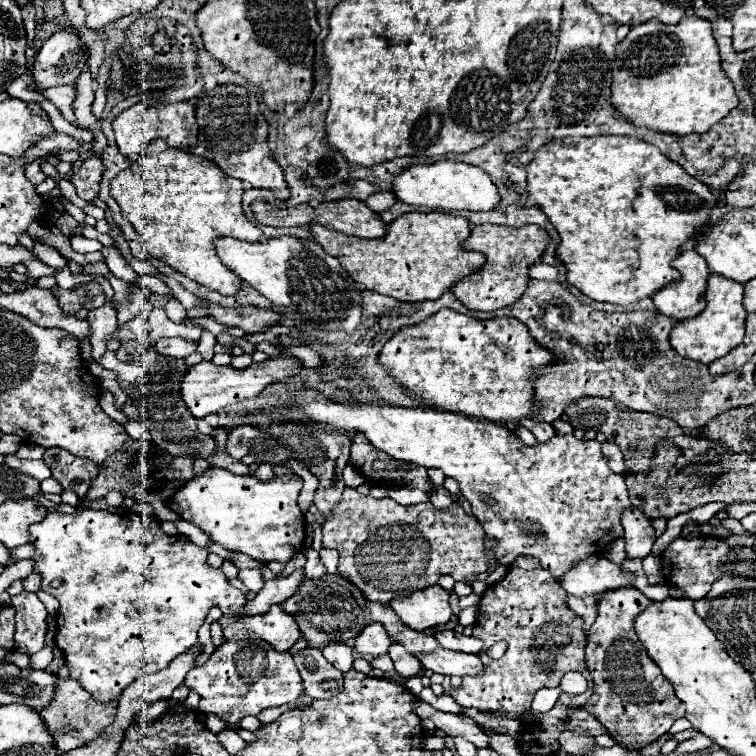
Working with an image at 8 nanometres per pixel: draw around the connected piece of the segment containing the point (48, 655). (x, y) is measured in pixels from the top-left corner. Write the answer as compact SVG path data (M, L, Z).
M46 644L40 652L36 652L36 654L30 656L30 664L28 664L28 668L32 668L32 670L46 670L48 664L50 664L52 660L54 660L52 646Z

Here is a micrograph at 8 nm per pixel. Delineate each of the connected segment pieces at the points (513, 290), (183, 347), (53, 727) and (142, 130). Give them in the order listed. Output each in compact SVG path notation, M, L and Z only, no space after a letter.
M480 224L474 226L468 240L462 242L464 250L482 252L486 256L484 266L474 272L472 276L462 278L452 286L452 294L470 310L494 312L504 306L512 306L522 294L528 284L528 268L540 260L542 252L546 250L550 236L540 226L496 226L496 224Z
M160 338L158 342L156 342L156 350L160 352L160 354L168 354L168 356L172 356L172 358L186 358L186 356L190 356L194 350L196 350L196 342L192 342L192 340L182 340L182 338Z
M58 678L58 680L60 682L58 682L56 696L46 710L40 710L40 716L44 718L50 734L56 740L56 748L62 754L62 752L68 752L72 748L84 746L92 738L98 738L98 734L102 734L100 730L104 730L108 724L114 722L118 702L108 702L108 704L96 702L94 698L90 698L90 694L76 680L72 680L72 678L68 678L68 680Z
M144 102L124 110L120 116L112 120L112 130L116 134L116 144L118 150L128 156L130 160L136 158L138 154L144 152L144 148L156 140L162 138L166 140L168 146L172 148L190 148L196 144L198 136L198 124L194 118L194 106L190 102L178 102L178 104L156 104L156 106L146 106Z

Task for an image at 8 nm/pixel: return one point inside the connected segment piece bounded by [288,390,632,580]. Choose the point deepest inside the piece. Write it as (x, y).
(558, 501)

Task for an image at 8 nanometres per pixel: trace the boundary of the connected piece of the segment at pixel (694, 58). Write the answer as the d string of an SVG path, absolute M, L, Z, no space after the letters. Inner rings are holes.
M688 16L676 26L644 22L634 26L616 48L612 104L636 126L668 134L706 132L738 104L736 90L720 66L712 22Z

